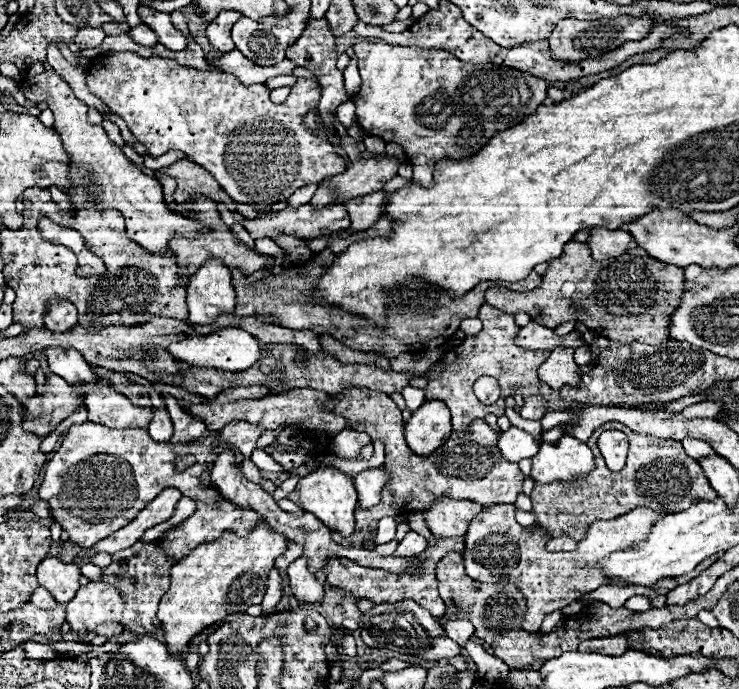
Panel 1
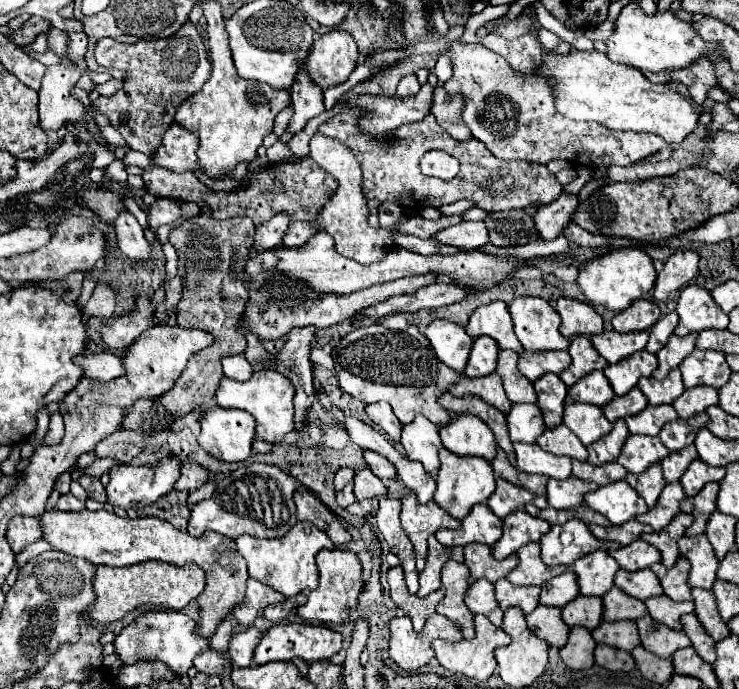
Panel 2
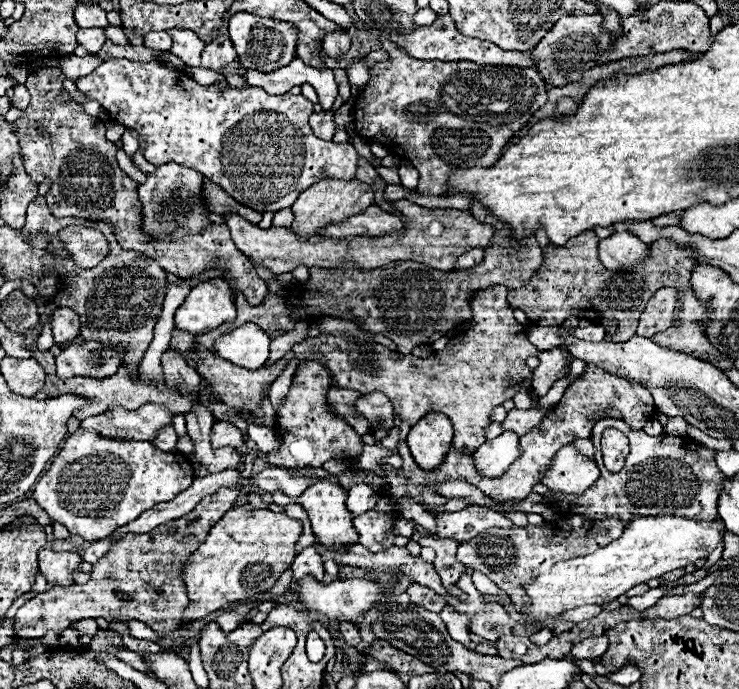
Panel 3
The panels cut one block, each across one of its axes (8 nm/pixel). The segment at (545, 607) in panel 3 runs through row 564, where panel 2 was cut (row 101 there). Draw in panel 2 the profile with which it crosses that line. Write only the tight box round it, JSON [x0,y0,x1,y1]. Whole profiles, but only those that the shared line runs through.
[532,50,700,144]

